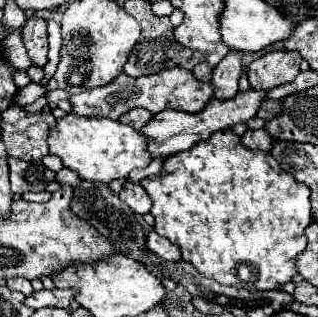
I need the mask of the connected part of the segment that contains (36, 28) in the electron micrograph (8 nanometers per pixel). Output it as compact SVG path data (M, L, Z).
M31 18L21 28L21 38L33 66L45 66L47 60L47 24L43 18Z

